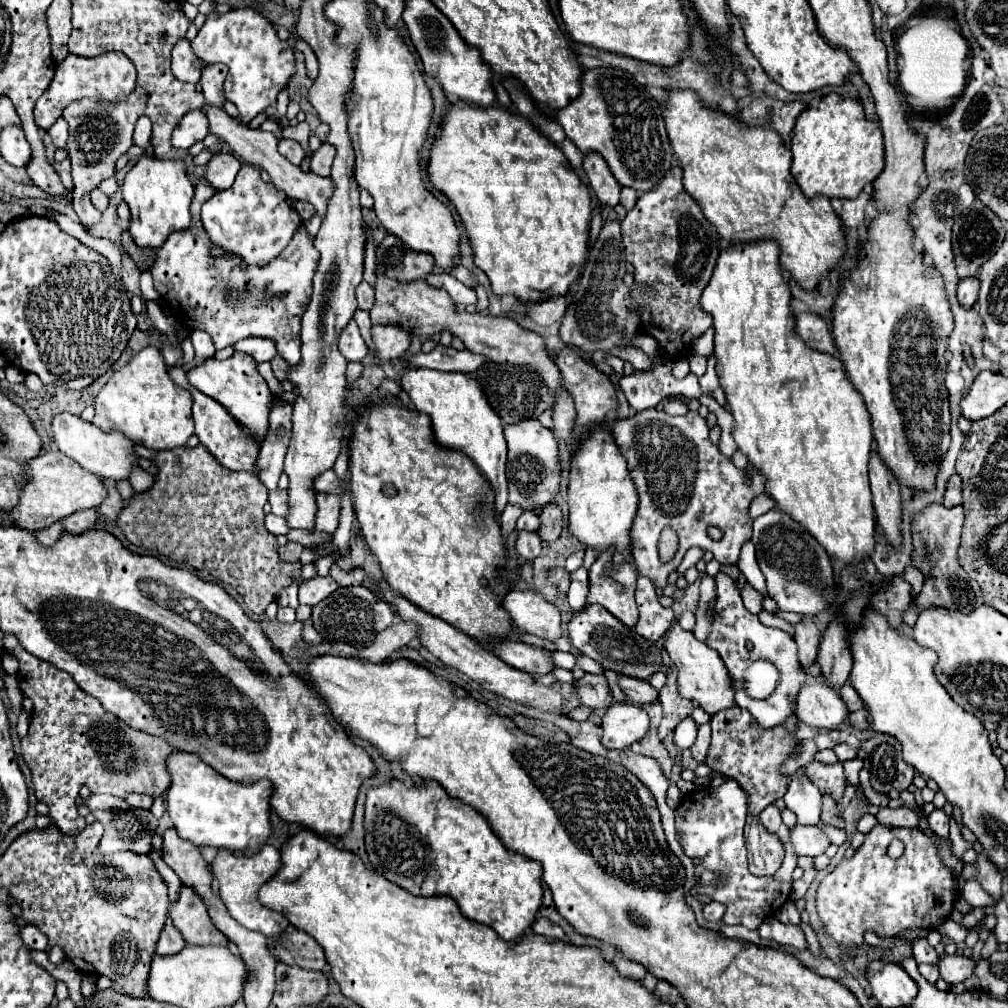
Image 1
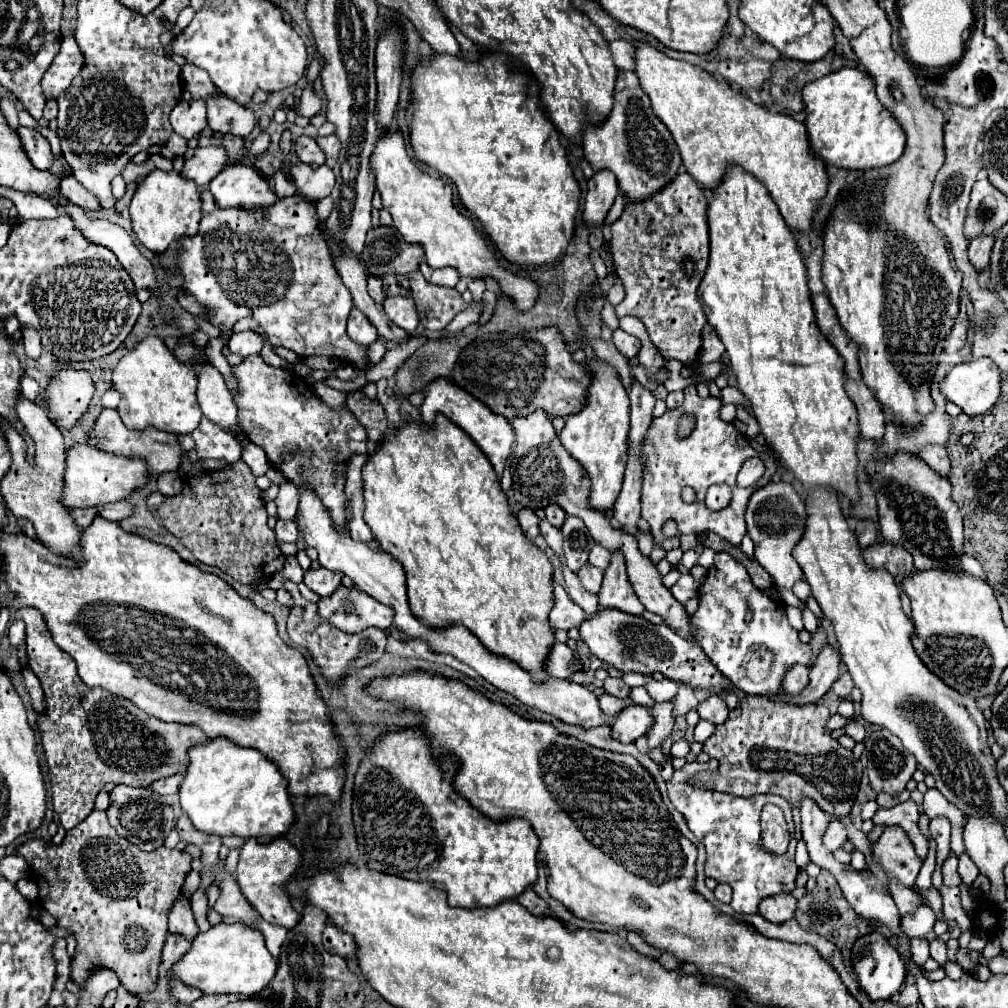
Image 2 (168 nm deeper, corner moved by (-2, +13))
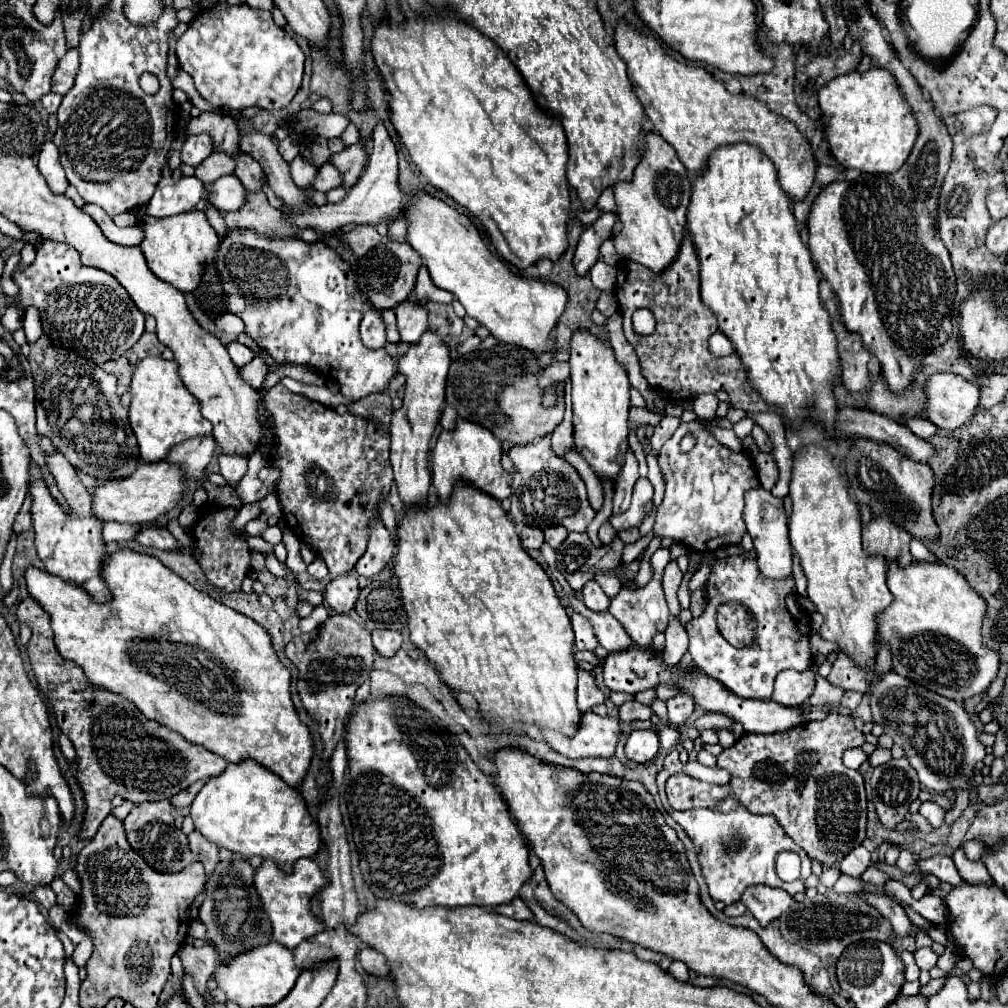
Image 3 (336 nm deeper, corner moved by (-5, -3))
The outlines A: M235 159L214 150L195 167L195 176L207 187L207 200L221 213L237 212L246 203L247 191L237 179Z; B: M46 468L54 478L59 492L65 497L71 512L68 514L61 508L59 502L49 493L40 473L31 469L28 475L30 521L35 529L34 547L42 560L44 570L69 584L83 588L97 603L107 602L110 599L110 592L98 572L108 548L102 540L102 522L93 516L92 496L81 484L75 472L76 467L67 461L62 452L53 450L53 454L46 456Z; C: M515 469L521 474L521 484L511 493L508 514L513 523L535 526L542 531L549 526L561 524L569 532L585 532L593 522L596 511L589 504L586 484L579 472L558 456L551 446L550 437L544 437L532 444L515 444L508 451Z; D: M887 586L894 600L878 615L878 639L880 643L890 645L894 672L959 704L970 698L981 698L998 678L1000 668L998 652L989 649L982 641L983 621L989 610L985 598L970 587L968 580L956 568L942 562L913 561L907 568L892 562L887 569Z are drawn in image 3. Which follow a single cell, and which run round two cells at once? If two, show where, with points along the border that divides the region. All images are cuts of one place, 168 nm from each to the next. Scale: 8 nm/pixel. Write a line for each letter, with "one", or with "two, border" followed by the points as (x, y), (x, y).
A: two, border (233, 173), (221, 175), (206, 186)
B: one
C: one
D: one

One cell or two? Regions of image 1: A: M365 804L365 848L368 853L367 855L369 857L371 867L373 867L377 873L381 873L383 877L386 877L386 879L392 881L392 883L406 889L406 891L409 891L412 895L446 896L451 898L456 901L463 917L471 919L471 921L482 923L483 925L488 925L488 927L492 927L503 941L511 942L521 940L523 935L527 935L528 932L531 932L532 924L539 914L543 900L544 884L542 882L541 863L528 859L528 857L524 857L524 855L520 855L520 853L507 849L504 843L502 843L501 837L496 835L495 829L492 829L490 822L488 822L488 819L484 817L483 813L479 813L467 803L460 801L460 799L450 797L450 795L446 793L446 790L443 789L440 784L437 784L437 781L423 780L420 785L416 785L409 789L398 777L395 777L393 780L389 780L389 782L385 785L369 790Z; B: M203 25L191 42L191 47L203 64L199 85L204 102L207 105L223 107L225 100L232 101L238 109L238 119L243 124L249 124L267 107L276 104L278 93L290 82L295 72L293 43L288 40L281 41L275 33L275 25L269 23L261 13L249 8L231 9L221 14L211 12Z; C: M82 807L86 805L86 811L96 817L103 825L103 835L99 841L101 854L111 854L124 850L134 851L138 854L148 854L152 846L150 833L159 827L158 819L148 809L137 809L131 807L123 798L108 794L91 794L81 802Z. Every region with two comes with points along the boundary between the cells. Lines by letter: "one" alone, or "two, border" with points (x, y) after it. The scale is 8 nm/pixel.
A: one
B: two, border (203, 64), (206, 62), (222, 62), (227, 67), (222, 84), (225, 99)
C: one

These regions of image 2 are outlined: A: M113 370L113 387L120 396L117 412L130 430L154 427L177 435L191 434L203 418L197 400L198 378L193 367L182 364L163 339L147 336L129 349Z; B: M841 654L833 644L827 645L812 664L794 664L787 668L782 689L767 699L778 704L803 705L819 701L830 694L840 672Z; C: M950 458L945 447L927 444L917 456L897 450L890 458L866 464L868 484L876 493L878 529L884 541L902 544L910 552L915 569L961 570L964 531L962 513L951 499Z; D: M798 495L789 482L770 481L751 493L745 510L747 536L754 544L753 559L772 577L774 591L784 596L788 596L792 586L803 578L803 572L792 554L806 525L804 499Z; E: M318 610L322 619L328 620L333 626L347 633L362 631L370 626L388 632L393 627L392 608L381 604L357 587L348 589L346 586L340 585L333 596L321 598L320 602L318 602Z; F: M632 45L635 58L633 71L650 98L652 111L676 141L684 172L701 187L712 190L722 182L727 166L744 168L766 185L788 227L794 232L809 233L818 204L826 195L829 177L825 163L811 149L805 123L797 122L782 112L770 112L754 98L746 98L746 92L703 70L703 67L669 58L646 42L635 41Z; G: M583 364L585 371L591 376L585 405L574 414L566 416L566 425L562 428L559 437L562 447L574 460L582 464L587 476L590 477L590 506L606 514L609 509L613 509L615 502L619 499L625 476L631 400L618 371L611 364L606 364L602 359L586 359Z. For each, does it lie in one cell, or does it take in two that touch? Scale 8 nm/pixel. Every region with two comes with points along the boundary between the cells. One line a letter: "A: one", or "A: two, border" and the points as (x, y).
A: one
B: two, border (810, 666), (807, 683), (801, 691), (790, 693), (782, 689)
C: two, border (916, 456), (919, 456), (940, 475), (947, 478)
D: one
E: one
F: one
G: one

